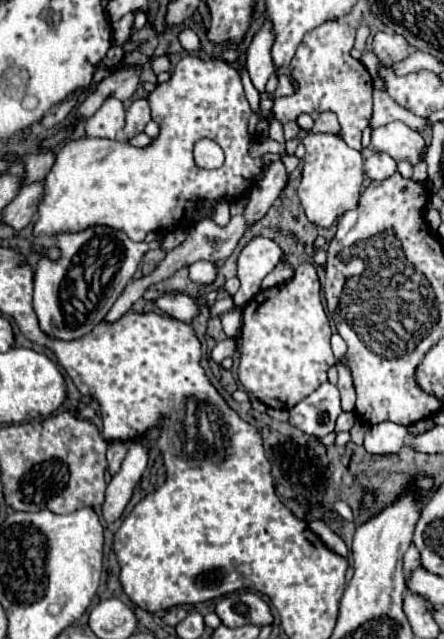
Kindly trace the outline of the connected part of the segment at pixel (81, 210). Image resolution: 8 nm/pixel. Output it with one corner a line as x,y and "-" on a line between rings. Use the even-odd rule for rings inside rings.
185,56
185,58
181,58
179,64
175,66
175,72
171,74
171,78
169,78
165,84
159,84
159,86
149,94
147,100
149,100
149,104
151,104
151,118
159,124
159,136
157,136
149,146
145,146
145,148
135,148
135,146
131,146
131,144
127,144
127,142
119,142
119,140
81,138
81,140
71,140
71,142
67,142
67,144
57,152
57,162
55,162
55,166
51,168
51,172
45,176
45,198
43,198
43,202
39,204
39,218
35,220
35,230
33,230
35,236
47,234
47,236
53,238
53,236
57,236
57,234
61,234
61,232
79,232
79,230
85,230
85,228
89,228
89,226
101,224
101,226
109,226
109,228
123,230
131,240
141,242
141,240
145,240
145,236
147,236
149,232
175,232
175,230
179,230
179,228
191,228
193,224
197,224
197,214
199,214
199,212
203,212
203,218
211,218
211,216
213,216
213,206
215,206
219,200
227,200
227,202
239,200
243,194
247,194
247,192
253,188
257,176
259,176
261,172
267,172
269,166
263,168
263,158
253,158
253,156
249,154
249,146
251,146
251,142
253,142
253,136
249,136
247,126
249,126
249,118
251,118
253,112
251,112
249,102
247,102
247,98
245,98
245,94
243,94
243,84
241,84
241,80
239,80
239,74
237,74
237,70
235,70
231,64
227,64
227,62
223,62
223,60
217,60
217,58
201,60
201,58
197,58
197,56
-
201,138
211,138
211,140
215,140
215,142
223,148
223,152
225,152
225,164
223,164
221,168
217,168
217,170
205,170
205,168
199,168
199,166
195,164
195,160
193,160
193,146
195,146
195,142
201,140

